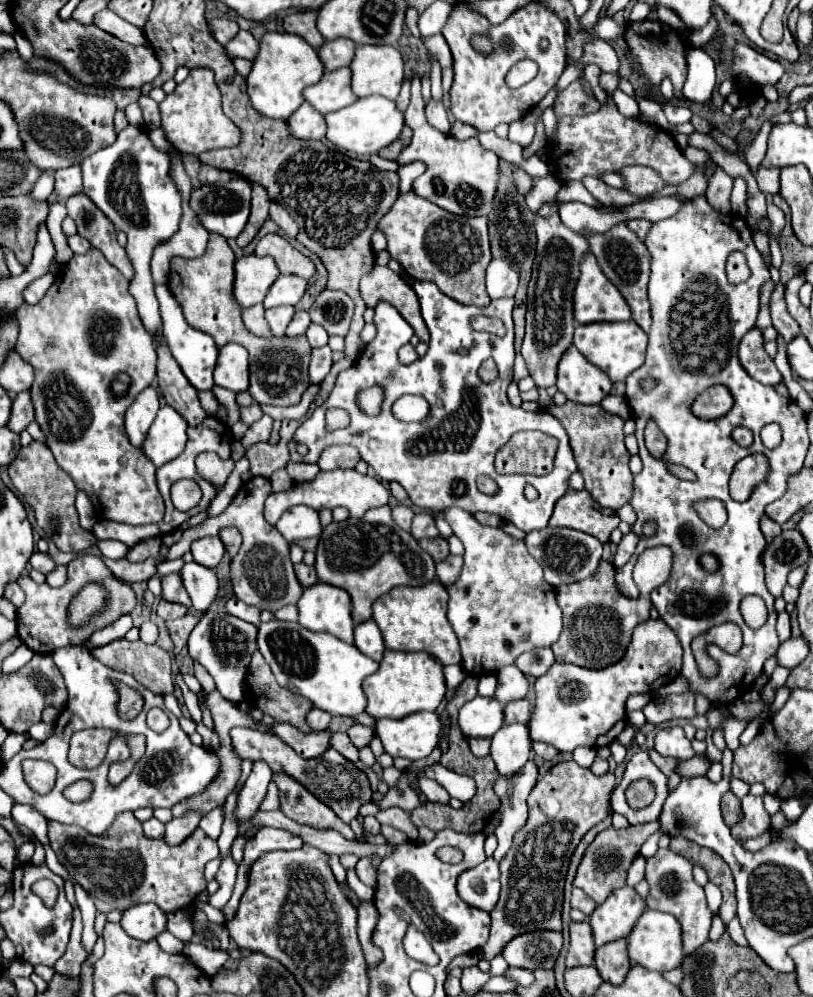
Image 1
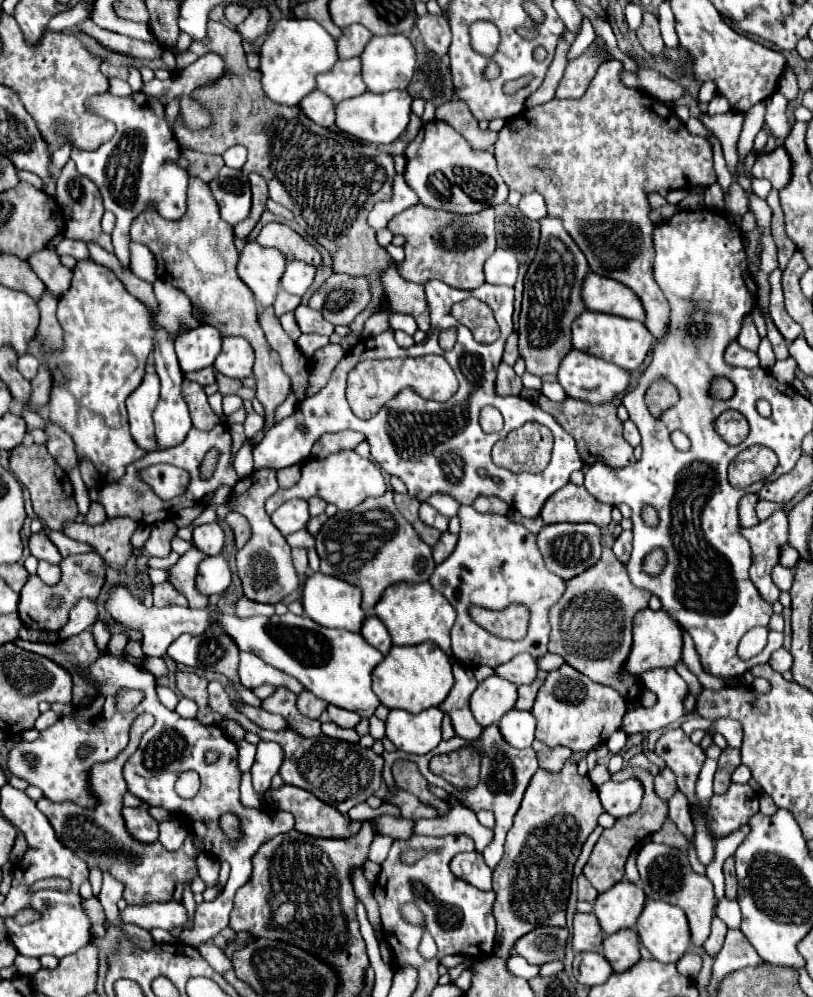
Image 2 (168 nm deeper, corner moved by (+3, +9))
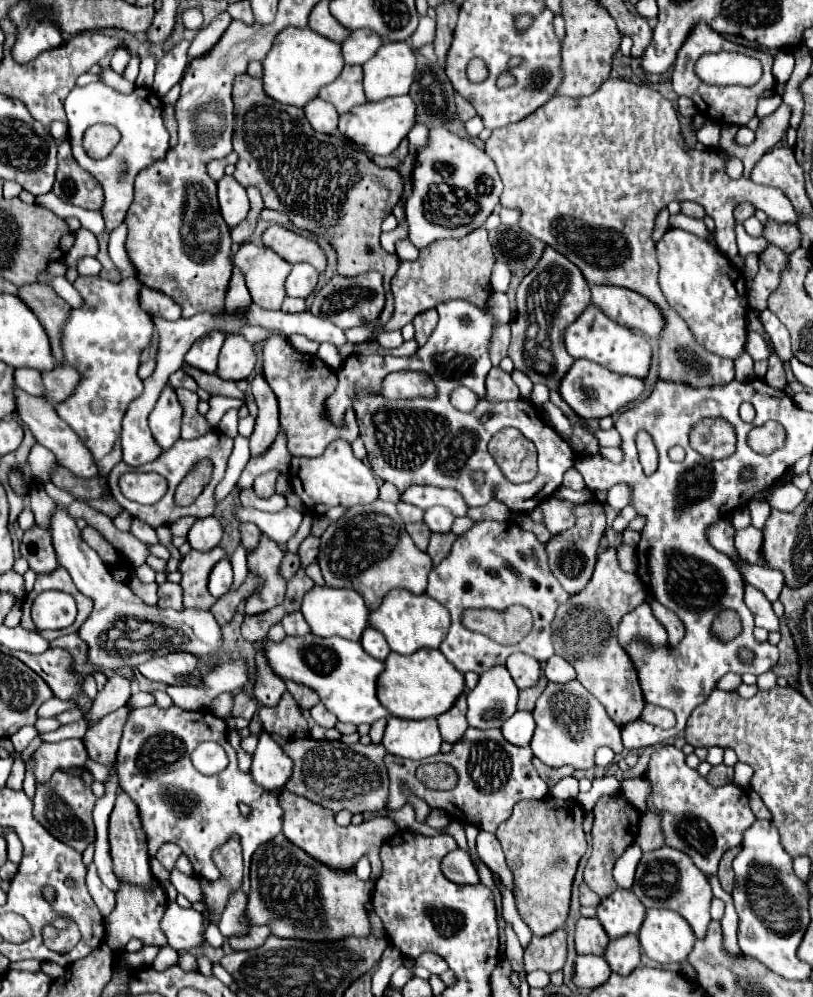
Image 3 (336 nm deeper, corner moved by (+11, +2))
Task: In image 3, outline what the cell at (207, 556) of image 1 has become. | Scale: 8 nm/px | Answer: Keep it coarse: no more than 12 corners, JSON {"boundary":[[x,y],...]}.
{"boundary":[[217,517],[197,519],[187,535],[195,551],[211,551],[223,537]]}

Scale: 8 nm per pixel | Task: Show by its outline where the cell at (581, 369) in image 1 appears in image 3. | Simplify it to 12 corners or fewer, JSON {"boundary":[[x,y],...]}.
{"boundary":[[577,359],[559,393],[581,419],[611,417],[645,381]]}

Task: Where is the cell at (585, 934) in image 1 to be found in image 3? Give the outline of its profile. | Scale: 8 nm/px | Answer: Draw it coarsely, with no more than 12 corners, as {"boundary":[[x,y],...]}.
{"boundary":[[581,917],[575,931],[579,955],[603,955],[609,937],[599,919]]}

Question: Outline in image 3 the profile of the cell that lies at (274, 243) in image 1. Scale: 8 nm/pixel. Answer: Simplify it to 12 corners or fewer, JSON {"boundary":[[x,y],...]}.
{"boundary":[[273,225],[263,233],[291,265],[311,263],[325,271],[327,257],[319,243]]}

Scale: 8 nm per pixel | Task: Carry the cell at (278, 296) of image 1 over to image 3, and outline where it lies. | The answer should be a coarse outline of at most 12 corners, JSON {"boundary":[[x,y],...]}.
{"boundary":[[297,263],[287,277],[289,297],[309,297],[319,271]]}

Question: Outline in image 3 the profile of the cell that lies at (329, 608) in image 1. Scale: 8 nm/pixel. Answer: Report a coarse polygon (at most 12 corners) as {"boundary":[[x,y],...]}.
{"boundary":[[311,589],[301,613],[319,637],[361,641],[369,609],[353,589]]}

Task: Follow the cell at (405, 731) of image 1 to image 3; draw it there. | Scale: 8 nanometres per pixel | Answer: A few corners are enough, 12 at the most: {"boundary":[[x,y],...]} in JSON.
{"boundary":[[389,717],[387,753],[405,759],[437,755],[437,719]]}

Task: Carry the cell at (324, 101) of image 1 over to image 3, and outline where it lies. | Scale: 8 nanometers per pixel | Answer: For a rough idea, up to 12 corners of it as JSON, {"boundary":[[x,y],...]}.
{"boundary":[[345,65],[341,75],[319,93],[339,113],[367,101],[363,71]]}

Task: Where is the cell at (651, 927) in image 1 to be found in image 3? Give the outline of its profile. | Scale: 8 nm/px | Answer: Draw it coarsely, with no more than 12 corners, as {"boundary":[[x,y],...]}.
{"boundary":[[647,909],[639,943],[661,965],[683,963],[695,933],[679,913]]}

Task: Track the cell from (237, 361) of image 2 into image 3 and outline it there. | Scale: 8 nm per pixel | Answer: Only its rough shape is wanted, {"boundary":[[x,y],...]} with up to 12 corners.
{"boundary":[[227,335],[217,375],[249,379],[257,351],[243,335]]}

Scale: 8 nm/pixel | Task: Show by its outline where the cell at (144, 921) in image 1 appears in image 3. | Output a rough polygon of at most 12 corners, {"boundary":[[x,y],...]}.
{"boundary":[[167,905],[161,929],[177,953],[205,943],[203,915]]}

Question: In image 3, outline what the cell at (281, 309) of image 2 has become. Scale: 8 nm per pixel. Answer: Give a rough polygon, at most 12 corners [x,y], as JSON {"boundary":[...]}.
{"boundary":[[287,297],[283,303],[285,313],[305,311],[305,299]]}

